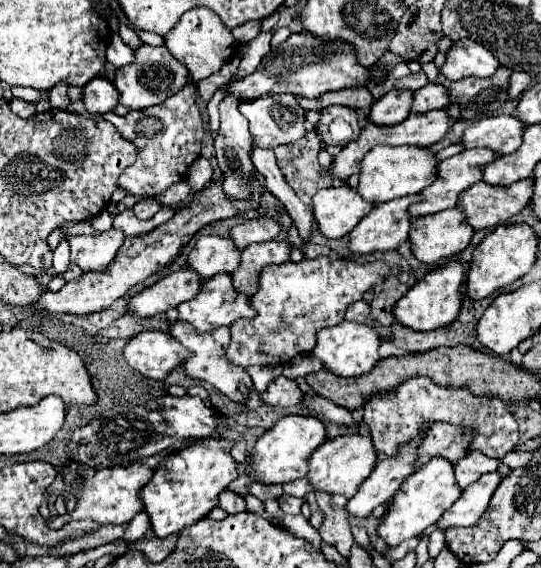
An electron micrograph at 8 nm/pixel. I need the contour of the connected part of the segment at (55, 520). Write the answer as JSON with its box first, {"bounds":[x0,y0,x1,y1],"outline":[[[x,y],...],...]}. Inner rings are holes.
{"bounds":[48,464,152,528],"outline":[[[130,464],[130,466],[112,466],[112,468],[104,468],[98,470],[94,478],[84,480],[78,478],[80,490],[74,490],[78,504],[74,508],[74,512],[64,514],[64,516],[52,516],[48,520],[48,526],[52,528],[62,528],[66,522],[72,520],[84,520],[84,518],[92,518],[98,524],[126,524],[130,522],[140,510],[142,510],[142,500],[140,500],[140,488],[144,488],[144,484],[152,478],[152,468],[148,468],[146,464]]]}

